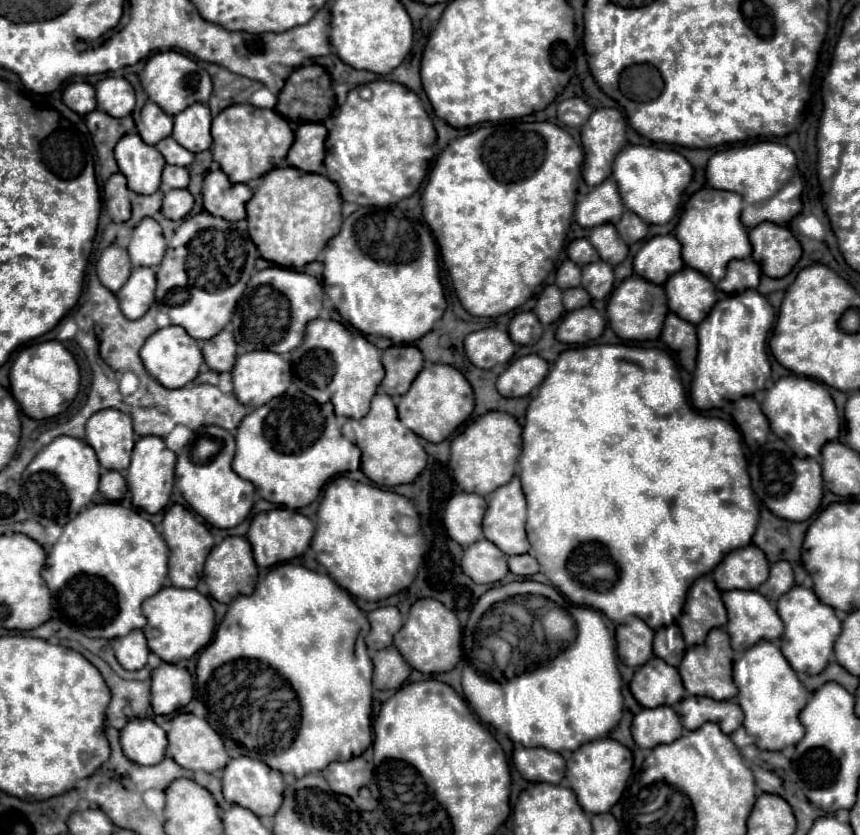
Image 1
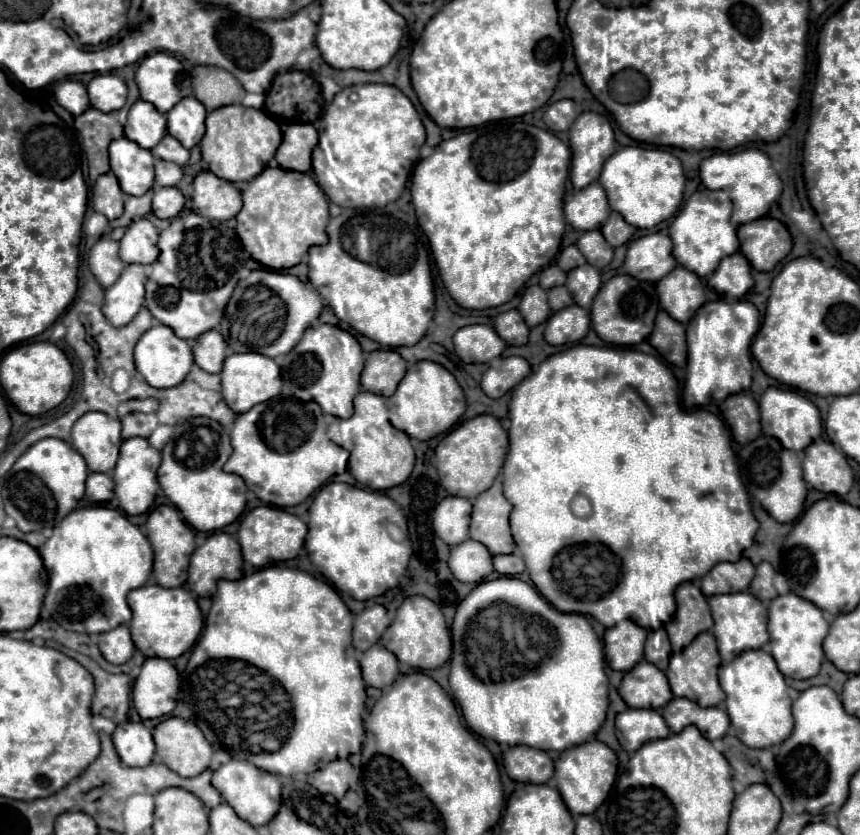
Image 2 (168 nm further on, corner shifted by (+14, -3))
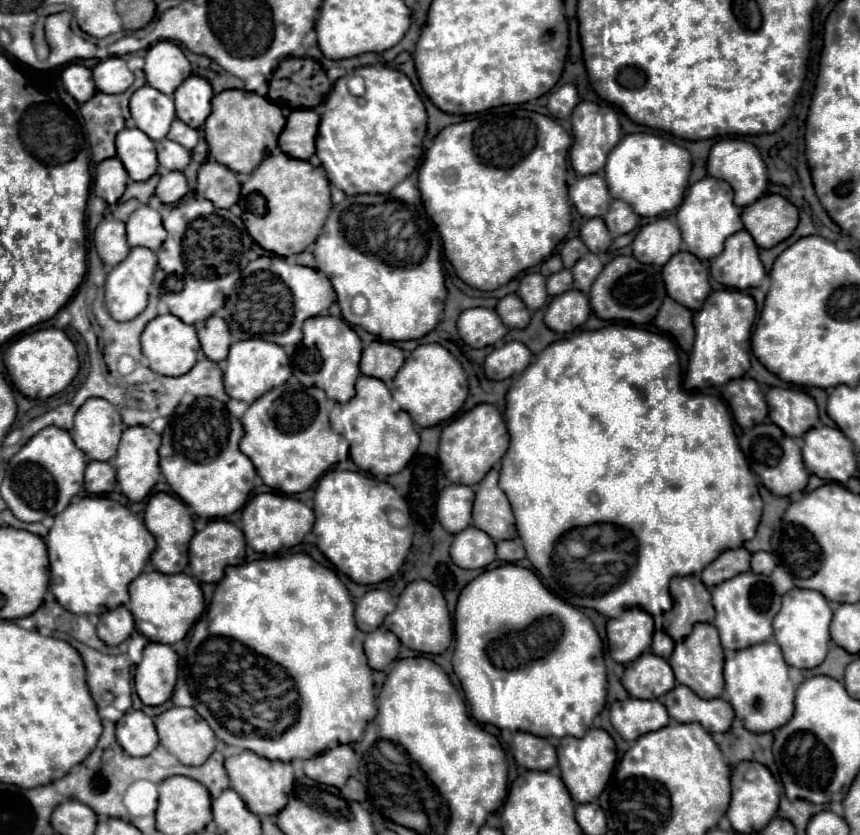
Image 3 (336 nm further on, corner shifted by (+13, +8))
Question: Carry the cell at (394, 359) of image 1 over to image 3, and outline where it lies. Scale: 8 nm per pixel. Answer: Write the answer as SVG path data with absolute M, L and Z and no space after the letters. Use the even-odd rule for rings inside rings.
M374 341L362 351L360 371L364 375L376 377L376 379L382 379L384 383L388 383L394 379L394 375L402 367L402 363L404 363L404 351L402 349L398 349L392 343Z

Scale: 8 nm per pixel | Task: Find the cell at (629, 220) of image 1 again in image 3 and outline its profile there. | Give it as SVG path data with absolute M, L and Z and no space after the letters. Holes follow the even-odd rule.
M614 199L610 205L610 211L604 215L604 223L610 229L610 233L614 237L618 237L618 235L630 233L638 225L638 215L634 215L634 211L628 203Z

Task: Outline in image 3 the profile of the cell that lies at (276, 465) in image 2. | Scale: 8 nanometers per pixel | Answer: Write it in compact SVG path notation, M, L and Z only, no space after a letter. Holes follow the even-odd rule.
M284 383L268 393L264 393L248 407L248 411L242 417L242 425L244 425L246 433L240 441L240 449L254 463L258 475L262 477L262 481L268 487L272 487L274 491L284 493L284 495L302 493L320 475L324 475L332 465L348 459L348 441L342 435L338 435L336 431L332 431L332 427L328 423L328 413L330 413L330 399L326 397L326 393L318 387L304 387L300 383L296 383L296 385Z

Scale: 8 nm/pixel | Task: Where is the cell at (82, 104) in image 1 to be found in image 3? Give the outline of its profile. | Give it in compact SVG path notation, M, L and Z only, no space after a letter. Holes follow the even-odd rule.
M72 63L72 65L68 65L64 69L62 83L64 83L66 91L70 91L70 95L78 103L84 103L86 99L90 99L90 95L96 93L92 71L88 67L84 67L84 65L78 65L78 63Z

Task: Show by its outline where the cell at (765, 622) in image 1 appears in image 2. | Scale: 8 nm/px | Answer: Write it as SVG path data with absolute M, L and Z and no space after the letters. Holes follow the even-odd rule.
M749 592L711 596L709 598L709 608L711 608L713 620L715 620L713 636L717 638L717 648L719 648L721 660L725 664L731 662L737 654L745 652L745 650L751 650L751 648L761 648L765 642L769 642L767 608L763 606L761 600L757 600Z

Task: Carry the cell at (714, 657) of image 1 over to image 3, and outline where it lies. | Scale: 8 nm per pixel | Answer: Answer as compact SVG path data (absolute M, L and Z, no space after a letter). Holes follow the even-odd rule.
M696 623L692 633L684 641L676 643L676 649L670 657L670 667L676 675L676 681L690 687L702 699L720 697L720 693L724 689L722 665L724 665L724 651L722 651L722 645L718 639L718 631L710 623Z

